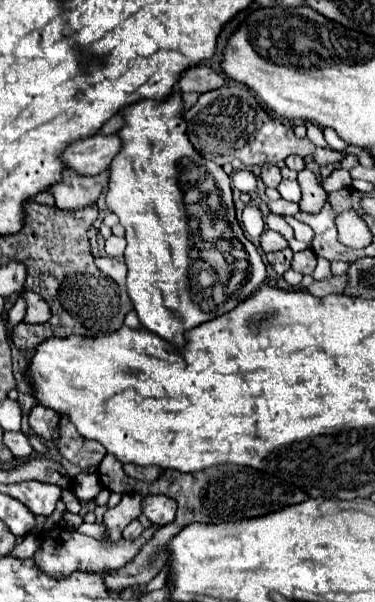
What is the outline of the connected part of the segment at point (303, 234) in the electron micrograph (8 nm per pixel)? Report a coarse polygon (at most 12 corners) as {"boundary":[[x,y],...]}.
{"boundary":[[293,216],[285,220],[295,230],[295,240],[311,244],[313,230]]}

